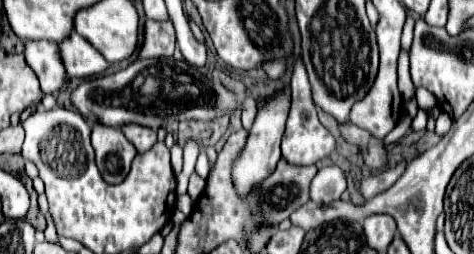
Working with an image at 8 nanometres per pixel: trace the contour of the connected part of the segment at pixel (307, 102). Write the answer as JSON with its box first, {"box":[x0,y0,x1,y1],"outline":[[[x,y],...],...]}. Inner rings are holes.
{"box":[281,60,336,166],"outline":[[[297,60],[295,66],[293,66],[291,76],[291,112],[289,112],[287,128],[285,128],[283,142],[281,142],[283,158],[287,158],[287,162],[299,164],[299,166],[303,166],[303,164],[315,164],[321,158],[329,156],[335,149],[336,143],[334,137],[319,122],[311,97],[311,86],[305,66],[301,64],[301,60]]]}

